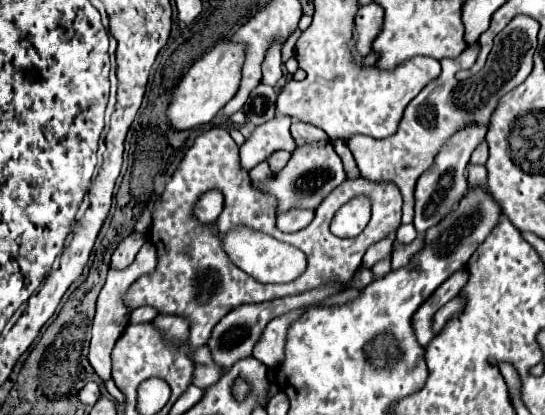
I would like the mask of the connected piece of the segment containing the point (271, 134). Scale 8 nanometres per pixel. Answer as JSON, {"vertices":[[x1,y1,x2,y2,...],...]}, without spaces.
{"vertices":[[274,116,272,120,260,124,250,138,246,138,240,148,240,166,244,170,252,170,276,150,296,150,296,142,292,142,290,134,290,120,284,116]]}

